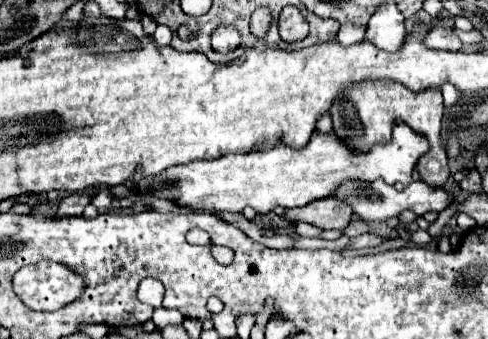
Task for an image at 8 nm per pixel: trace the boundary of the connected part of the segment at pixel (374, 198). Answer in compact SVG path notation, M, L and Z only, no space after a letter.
M377 178L375 182L343 182L333 198L349 204L353 208L353 214L367 222L367 224L373 224L373 222L385 222L387 218L393 218L393 216L399 216L403 210L413 210L417 216L423 216L425 212L429 210L435 210L435 212L441 212L445 210L451 202L453 202L453 194L447 192L445 188L435 188L435 186L425 186L425 182L411 182L409 186L405 186L403 190L397 190L395 186L387 184L385 180Z

